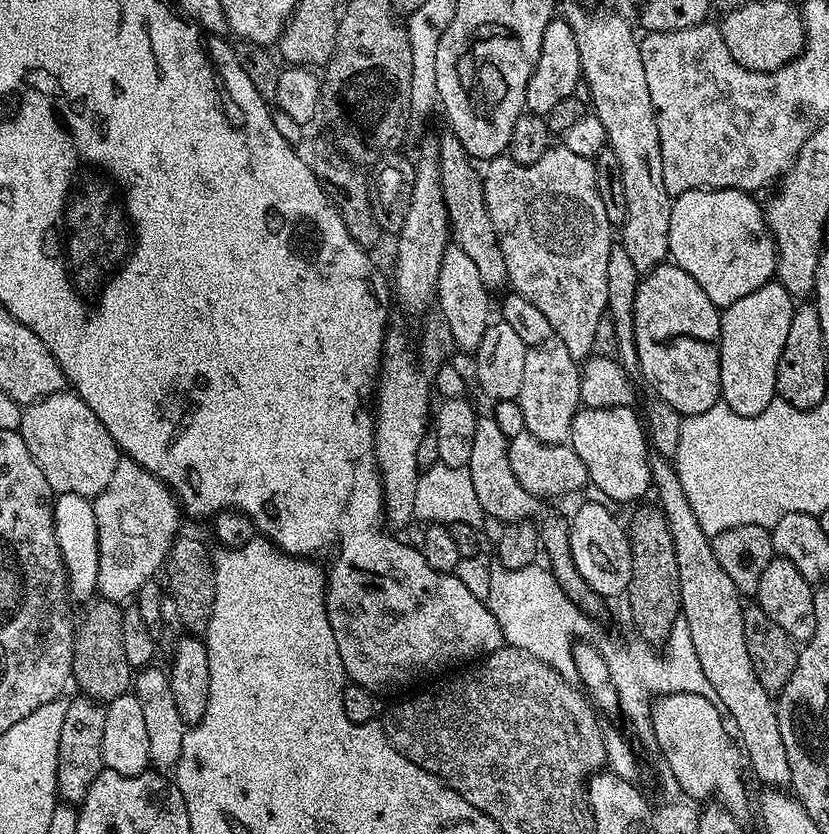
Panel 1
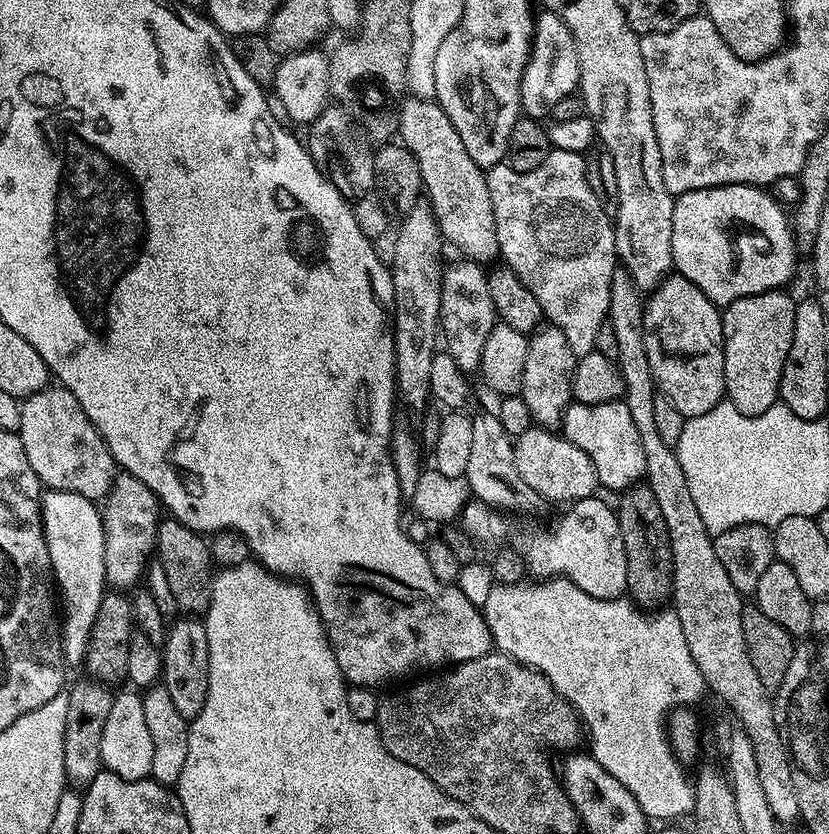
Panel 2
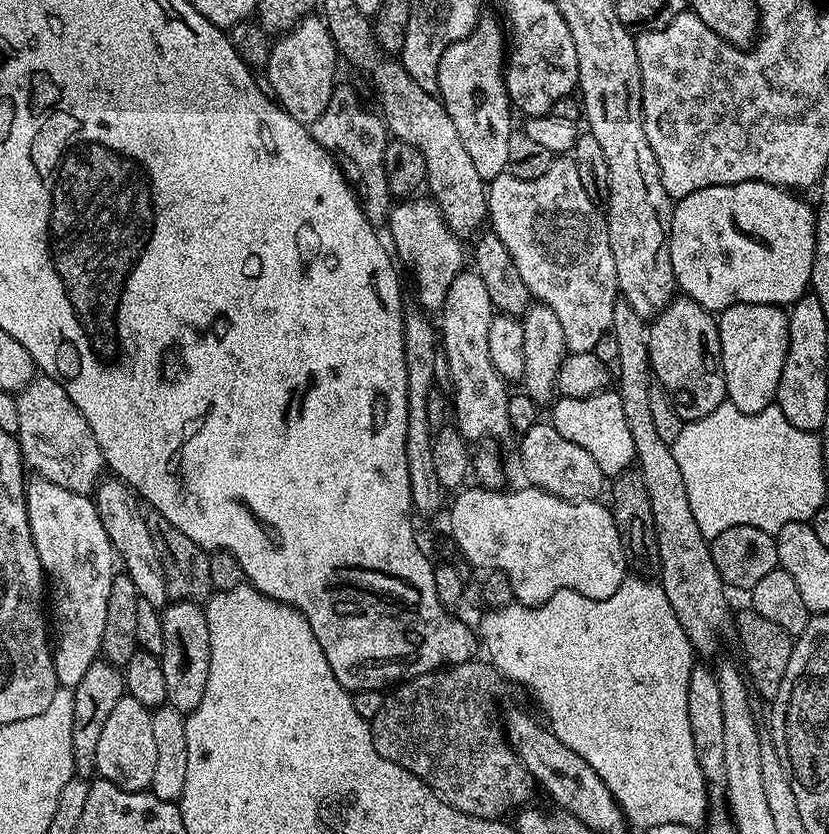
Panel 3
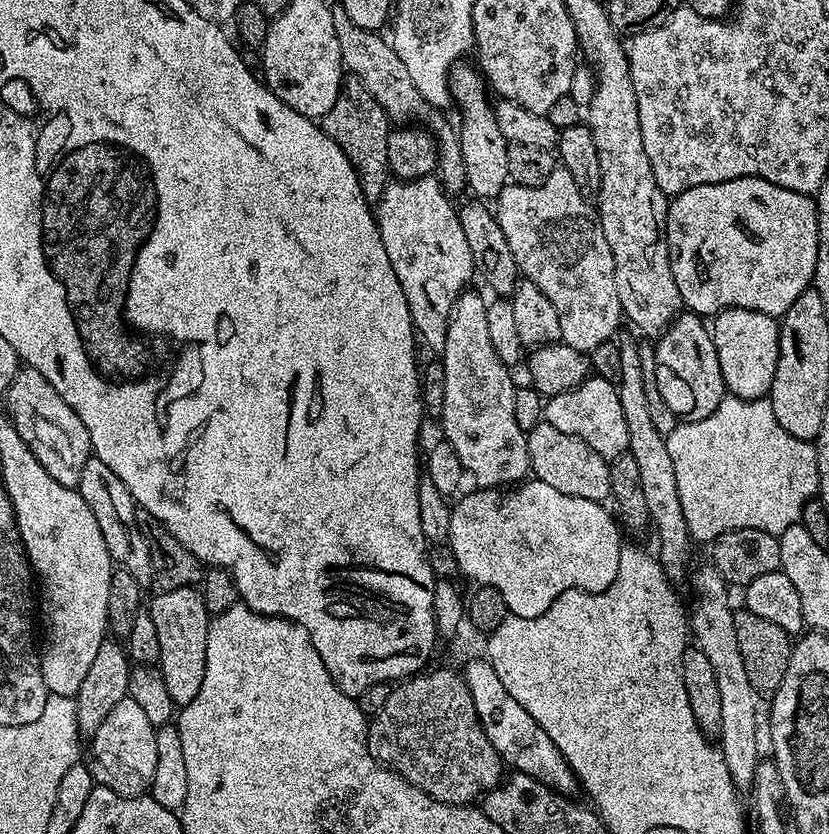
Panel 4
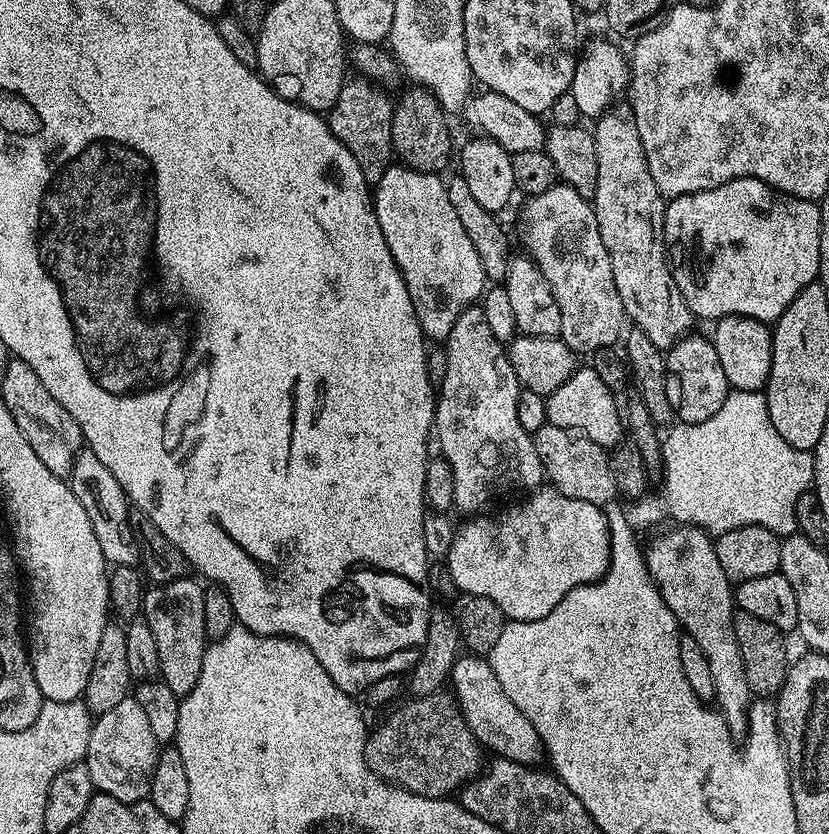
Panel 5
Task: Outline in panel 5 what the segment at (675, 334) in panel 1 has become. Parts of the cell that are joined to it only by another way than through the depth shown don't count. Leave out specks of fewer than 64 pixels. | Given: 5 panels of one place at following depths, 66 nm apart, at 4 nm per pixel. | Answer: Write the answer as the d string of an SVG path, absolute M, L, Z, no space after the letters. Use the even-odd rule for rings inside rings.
M689 334L679 340L673 348L667 349L666 368L671 379L680 387L680 400L675 405L674 412L681 424L697 424L706 422L714 414L718 414L722 402L726 402L730 387L713 341L706 335Z

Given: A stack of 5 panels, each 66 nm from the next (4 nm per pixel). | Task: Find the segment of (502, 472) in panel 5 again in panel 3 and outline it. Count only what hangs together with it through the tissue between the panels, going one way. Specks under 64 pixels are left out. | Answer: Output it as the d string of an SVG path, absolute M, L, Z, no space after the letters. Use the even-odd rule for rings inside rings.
M474 270L458 273L454 282L450 282L444 307L438 313L438 332L442 337L446 376L452 379L450 408L454 416L456 412L454 426L469 442L484 442L496 438L492 436L504 436L512 432L510 414L506 414L510 388L490 362L490 322L493 315L486 282L482 282Z

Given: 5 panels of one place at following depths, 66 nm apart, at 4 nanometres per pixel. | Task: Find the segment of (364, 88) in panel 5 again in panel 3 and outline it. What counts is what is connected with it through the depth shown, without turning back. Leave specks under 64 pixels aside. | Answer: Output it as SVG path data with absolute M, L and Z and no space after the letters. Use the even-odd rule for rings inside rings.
M340 82L330 94L326 110L322 110L319 118L311 124L310 131L318 146L336 157L368 221L374 226L384 226L388 223L388 212L394 203L384 169L384 155L390 133L384 127L383 119L373 112L360 101L359 94L350 85Z

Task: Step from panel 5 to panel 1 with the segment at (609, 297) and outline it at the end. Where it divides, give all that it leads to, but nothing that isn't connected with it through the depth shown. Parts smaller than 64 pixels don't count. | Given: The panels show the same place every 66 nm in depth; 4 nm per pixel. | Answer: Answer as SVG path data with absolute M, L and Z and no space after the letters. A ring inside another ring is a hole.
M550 146L538 162L519 164L505 154L487 161L485 168L488 169L483 169L482 179L486 210L498 234L502 258L506 258L511 291L522 294L546 314L555 339L570 350L577 362L589 359L593 355L594 332L608 311L606 262L614 247L614 226L610 218L606 218L602 194L596 189L595 163L587 156L574 154L569 148Z

